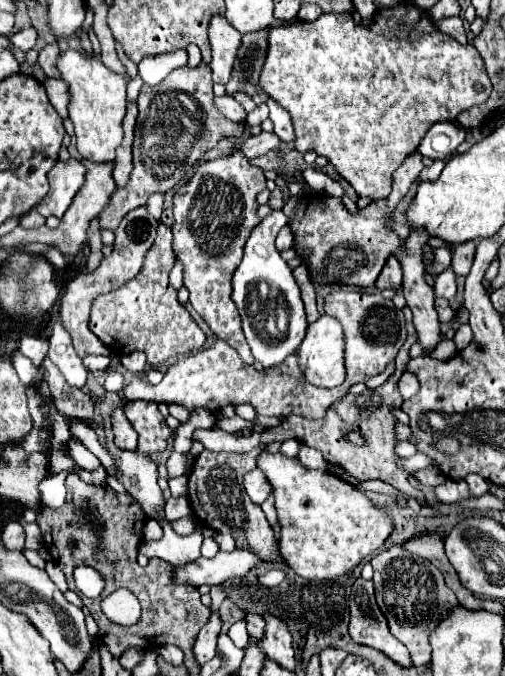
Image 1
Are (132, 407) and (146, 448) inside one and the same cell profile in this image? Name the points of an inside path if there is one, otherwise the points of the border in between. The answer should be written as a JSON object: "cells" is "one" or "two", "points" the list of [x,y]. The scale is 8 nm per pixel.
{"cells":"one","points":[[140,424],[145,446]]}

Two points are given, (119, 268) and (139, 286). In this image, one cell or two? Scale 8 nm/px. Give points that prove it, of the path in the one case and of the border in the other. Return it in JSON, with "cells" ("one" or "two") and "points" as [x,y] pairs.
{"cells":"two","points":[[90,315],[93,300],[97,296],[124,286],[139,274],[143,267],[145,254],[155,241],[157,229]]}

